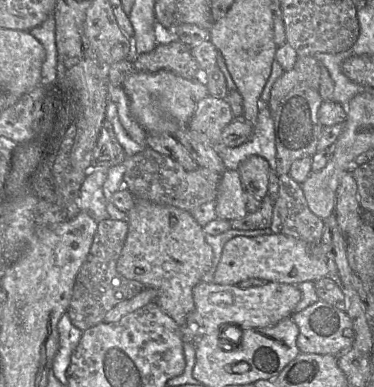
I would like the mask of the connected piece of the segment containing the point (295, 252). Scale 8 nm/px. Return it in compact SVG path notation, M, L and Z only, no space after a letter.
M270 234L265 236L235 237L223 247L221 259L214 273L213 283L238 285L247 279L267 282L300 284L315 282L328 276L328 265L311 253L311 245L291 236Z

